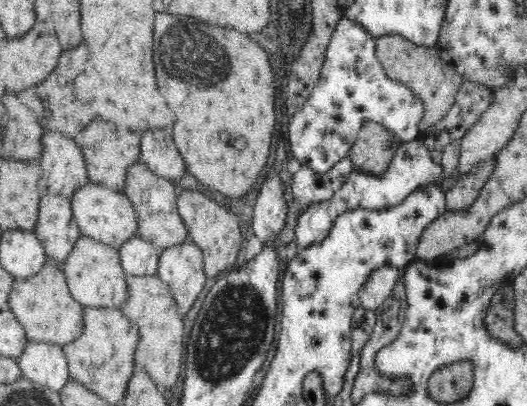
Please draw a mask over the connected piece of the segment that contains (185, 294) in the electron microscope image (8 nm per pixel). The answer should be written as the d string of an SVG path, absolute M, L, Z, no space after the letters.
M190 240L166 247L159 252L157 274L160 280L169 286L170 292L177 302L178 310L182 315L186 315L194 306L200 292L204 290L207 276L205 275L203 264L202 251Z

